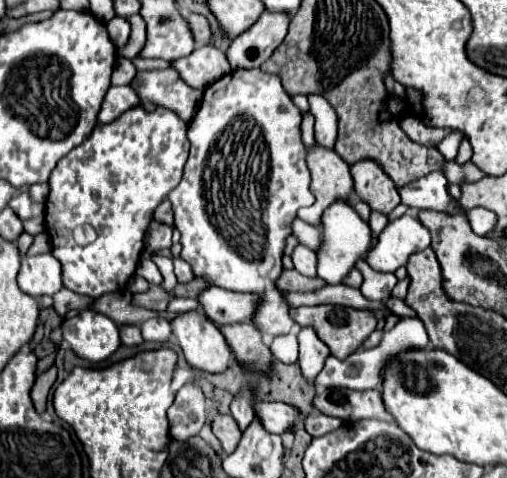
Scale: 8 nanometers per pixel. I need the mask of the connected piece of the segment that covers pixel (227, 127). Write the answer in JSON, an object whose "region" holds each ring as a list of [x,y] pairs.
{"region":[[[261,68],[229,72],[203,92],[203,100],[187,132],[191,154],[185,164],[185,174],[169,194],[175,212],[175,228],[181,232],[181,258],[193,266],[195,276],[203,276],[213,286],[261,294],[253,320],[271,336],[289,334],[295,326],[295,320],[287,312],[287,302],[275,288],[275,280],[283,270],[281,256],[285,238],[291,234],[289,226],[297,210],[315,200],[309,190],[311,174],[305,164],[299,124],[301,110],[283,90],[279,76],[267,74]]]}

